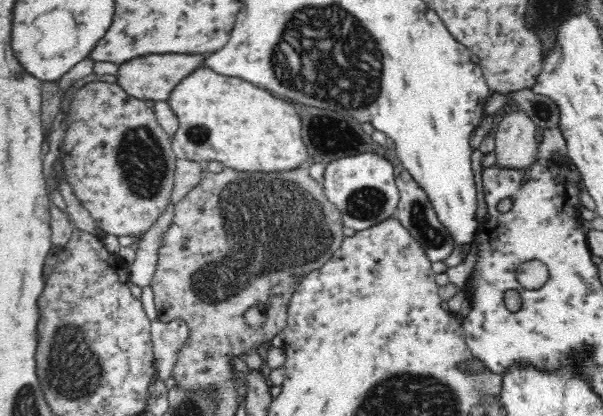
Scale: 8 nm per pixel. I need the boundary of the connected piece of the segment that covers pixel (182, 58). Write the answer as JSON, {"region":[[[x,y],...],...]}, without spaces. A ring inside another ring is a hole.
{"region":[[[167,54],[146,55],[133,58],[131,61],[123,62],[118,66],[115,76],[116,83],[134,98],[140,100],[168,100],[172,90],[180,84],[183,78],[198,69],[207,55],[194,54]]]}

